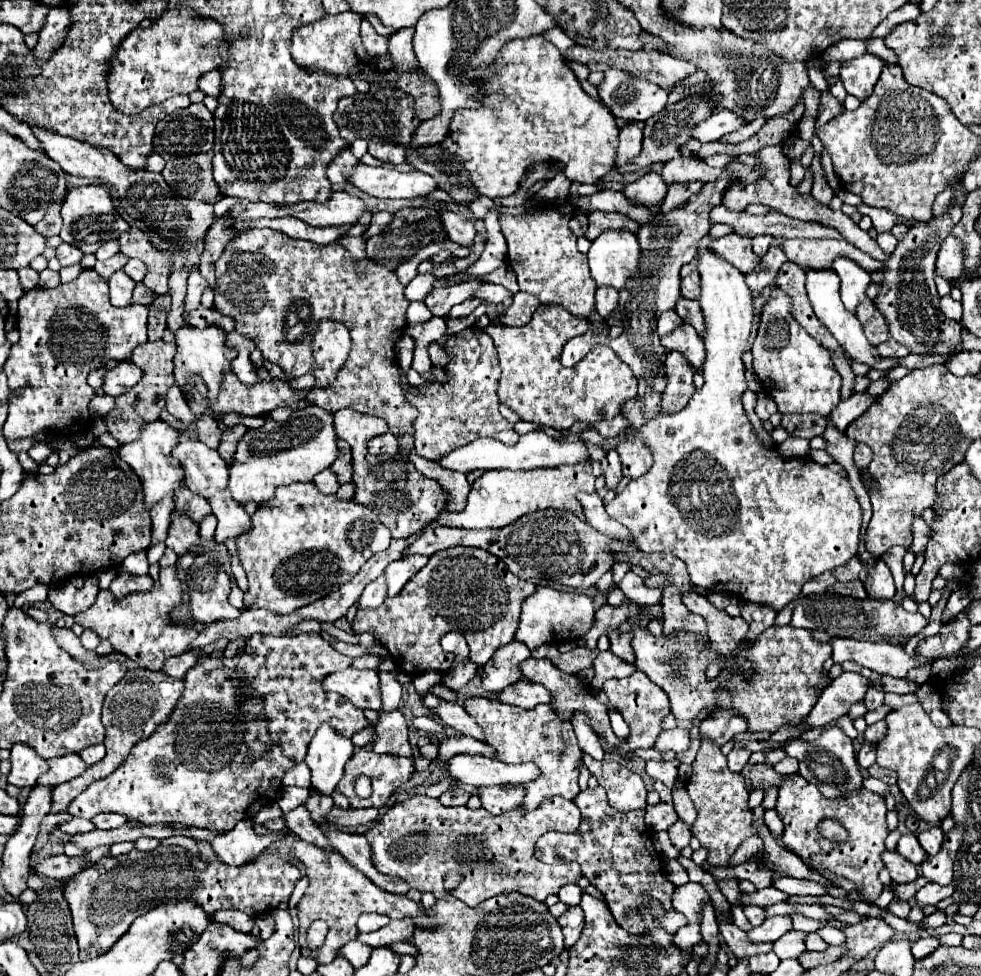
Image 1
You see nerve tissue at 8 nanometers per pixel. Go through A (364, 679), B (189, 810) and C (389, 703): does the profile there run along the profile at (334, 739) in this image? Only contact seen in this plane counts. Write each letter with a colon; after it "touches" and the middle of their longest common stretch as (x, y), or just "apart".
A: apart
B: touches (316, 732)
C: apart

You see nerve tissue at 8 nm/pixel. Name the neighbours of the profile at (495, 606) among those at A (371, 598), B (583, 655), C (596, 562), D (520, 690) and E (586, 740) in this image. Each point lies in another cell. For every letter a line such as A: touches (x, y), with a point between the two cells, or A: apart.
A: touches (373, 607)
B: apart
C: touches (486, 551)
D: apart
E: apart

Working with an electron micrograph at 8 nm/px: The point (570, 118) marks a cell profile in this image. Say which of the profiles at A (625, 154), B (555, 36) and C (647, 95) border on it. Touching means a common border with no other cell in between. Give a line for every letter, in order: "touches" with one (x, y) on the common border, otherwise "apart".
A: touches (617, 149)
B: touches (553, 44)
C: touches (611, 112)

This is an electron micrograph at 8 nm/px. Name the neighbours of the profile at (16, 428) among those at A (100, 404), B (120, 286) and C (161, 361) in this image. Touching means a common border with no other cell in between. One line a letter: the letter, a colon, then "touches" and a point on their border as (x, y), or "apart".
A: touches (88, 408)
B: touches (110, 300)
C: touches (135, 349)

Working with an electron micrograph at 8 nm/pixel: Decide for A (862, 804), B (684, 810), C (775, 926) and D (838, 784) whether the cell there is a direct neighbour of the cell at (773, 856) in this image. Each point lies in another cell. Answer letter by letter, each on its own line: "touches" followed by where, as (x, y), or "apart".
A: touches (799, 858)
B: apart
C: apart
D: apart

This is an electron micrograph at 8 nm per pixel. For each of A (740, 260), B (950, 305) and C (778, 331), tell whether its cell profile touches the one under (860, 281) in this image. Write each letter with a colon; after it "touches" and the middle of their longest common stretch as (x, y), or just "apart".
A: apart
B: apart
C: apart

